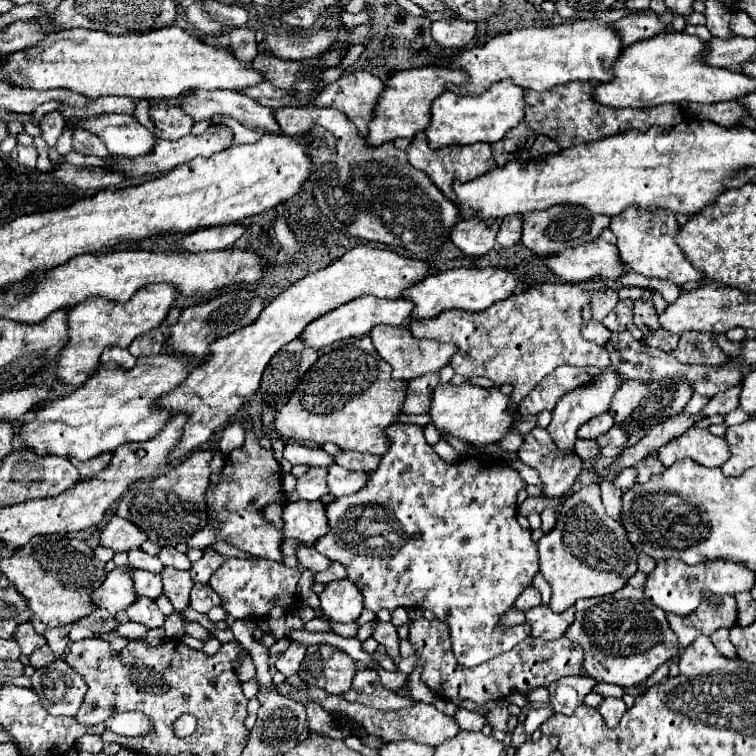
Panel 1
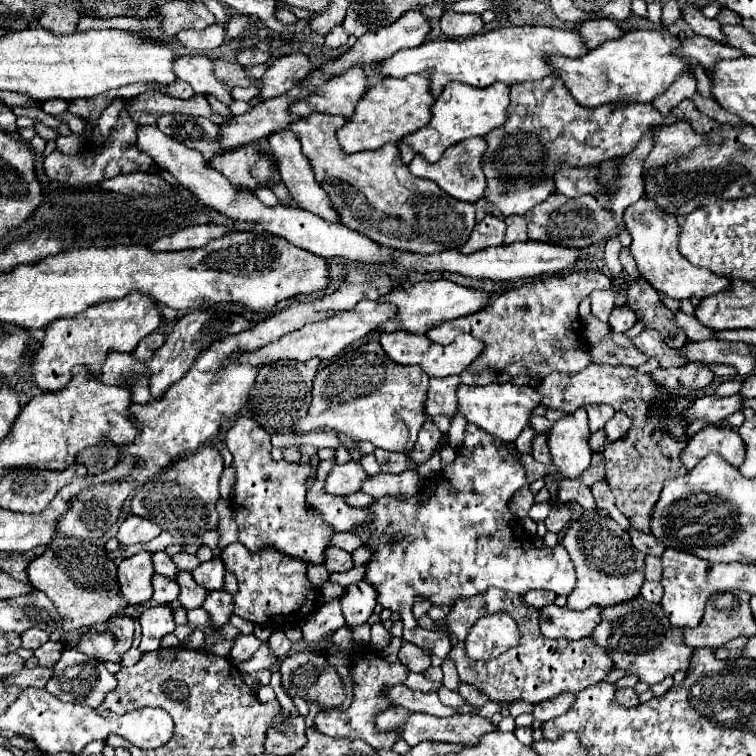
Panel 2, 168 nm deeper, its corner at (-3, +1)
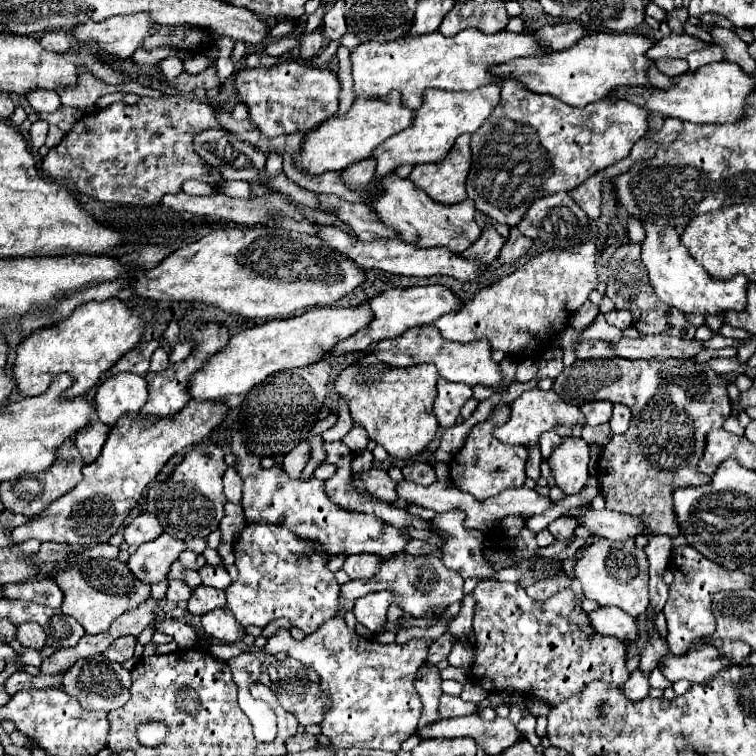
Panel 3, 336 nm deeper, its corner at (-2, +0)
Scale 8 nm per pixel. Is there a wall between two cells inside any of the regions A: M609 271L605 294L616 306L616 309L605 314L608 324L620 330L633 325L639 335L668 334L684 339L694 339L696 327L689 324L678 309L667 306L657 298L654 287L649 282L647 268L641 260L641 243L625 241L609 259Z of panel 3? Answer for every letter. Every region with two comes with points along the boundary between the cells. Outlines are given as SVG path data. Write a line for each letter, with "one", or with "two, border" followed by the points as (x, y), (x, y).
A: two, border (616, 309), (625, 309), (631, 315), (633, 324)

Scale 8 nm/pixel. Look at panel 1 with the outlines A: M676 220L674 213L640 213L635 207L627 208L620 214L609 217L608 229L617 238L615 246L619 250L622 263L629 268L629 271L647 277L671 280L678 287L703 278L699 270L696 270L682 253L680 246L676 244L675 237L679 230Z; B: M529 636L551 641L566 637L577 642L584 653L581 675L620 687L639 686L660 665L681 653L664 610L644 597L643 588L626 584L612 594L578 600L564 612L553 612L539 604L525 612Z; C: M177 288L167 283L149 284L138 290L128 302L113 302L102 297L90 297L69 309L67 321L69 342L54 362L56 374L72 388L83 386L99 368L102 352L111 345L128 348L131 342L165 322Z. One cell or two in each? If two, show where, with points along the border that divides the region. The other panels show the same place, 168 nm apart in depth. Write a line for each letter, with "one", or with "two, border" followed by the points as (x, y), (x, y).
A: one
B: two, border (574, 606), (574, 619), (564, 631), (564, 636)
C: one

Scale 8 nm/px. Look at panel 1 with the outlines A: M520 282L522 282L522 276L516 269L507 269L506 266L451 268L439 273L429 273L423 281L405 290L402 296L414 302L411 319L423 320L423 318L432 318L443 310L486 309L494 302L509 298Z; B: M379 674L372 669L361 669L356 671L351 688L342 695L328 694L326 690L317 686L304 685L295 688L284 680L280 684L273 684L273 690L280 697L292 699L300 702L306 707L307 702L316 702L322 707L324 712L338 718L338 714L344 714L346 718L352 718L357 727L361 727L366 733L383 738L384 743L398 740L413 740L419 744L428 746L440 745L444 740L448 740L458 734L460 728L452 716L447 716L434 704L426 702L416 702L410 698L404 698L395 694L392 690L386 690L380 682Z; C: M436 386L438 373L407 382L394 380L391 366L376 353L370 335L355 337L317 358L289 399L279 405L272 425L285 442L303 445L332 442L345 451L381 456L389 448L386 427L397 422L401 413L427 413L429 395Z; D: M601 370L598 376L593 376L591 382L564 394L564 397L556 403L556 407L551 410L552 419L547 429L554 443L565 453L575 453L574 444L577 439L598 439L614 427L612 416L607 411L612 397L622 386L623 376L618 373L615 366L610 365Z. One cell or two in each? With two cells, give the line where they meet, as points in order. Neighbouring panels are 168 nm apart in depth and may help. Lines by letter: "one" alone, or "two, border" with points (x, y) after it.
A: one
B: two, border (340, 695), (347, 700), (363, 703), (375, 709), (397, 709), (416, 703)
C: two, border (406, 382), (404, 384), (404, 396), (400, 403), (401, 412)
D: two, border (606, 412), (588, 419), (576, 431), (577, 438)

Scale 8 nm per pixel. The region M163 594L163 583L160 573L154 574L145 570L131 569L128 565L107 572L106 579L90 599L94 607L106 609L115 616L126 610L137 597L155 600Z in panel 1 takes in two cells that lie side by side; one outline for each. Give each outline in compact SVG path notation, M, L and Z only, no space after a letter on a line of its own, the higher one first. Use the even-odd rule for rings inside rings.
M124 565L120 568L116 567L112 572L107 572L102 585L93 590L90 596L92 605L106 609L112 616L132 605L137 600L137 594L129 570L131 568Z
M131 569L130 576L137 597L150 598L155 600L163 594L163 583L160 573L154 574L145 570Z

